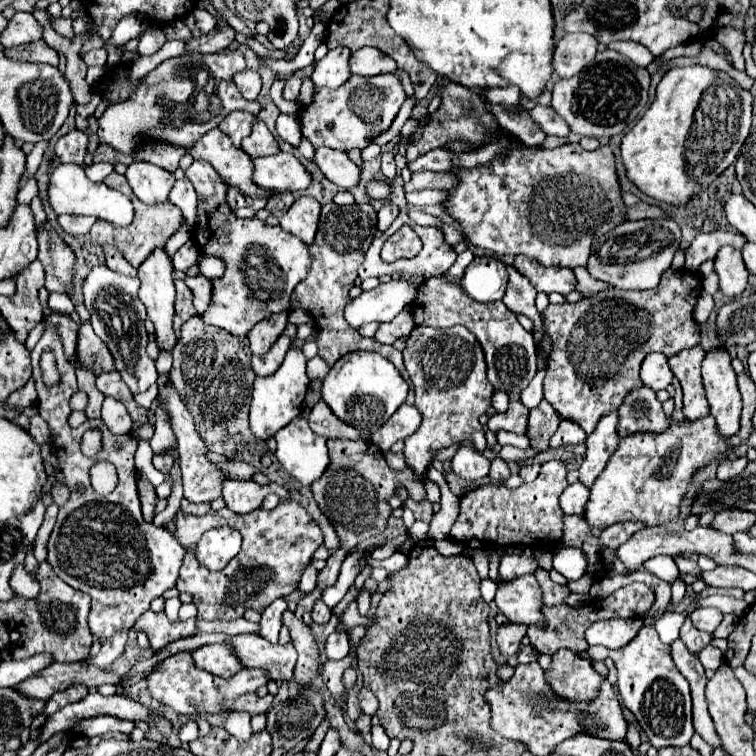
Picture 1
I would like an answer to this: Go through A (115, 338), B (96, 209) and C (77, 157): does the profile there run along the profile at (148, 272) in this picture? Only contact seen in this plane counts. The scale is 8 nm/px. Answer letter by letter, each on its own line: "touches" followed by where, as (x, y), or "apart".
A: touches (139, 296)
B: apart
C: apart

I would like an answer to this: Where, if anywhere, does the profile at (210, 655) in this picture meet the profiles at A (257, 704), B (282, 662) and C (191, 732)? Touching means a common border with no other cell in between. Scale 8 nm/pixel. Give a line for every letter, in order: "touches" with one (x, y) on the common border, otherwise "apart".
A: apart
B: touches (233, 654)
C: apart

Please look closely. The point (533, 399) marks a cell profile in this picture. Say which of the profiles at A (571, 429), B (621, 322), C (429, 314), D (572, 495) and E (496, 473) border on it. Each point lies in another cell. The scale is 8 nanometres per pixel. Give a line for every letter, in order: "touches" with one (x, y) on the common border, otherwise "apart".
A: apart
B: touches (543, 380)
C: touches (534, 375)
D: apart
E: apart

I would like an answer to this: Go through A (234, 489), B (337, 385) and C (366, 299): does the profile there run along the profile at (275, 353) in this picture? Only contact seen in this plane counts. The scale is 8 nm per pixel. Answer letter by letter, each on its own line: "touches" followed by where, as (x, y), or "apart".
A: apart
B: apart
C: apart

